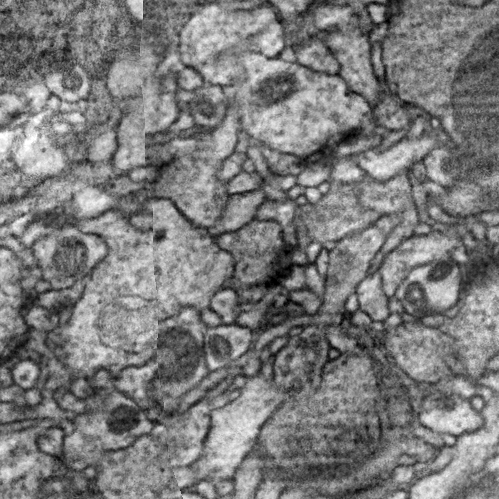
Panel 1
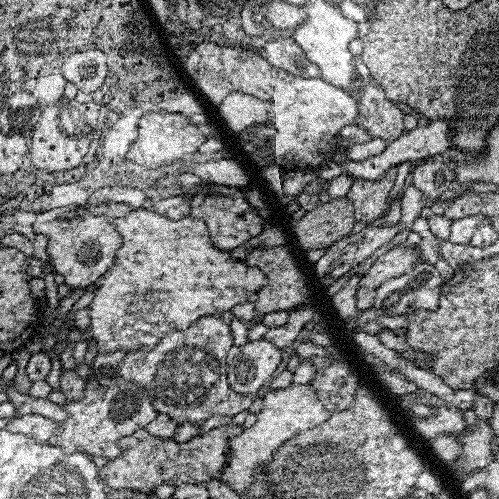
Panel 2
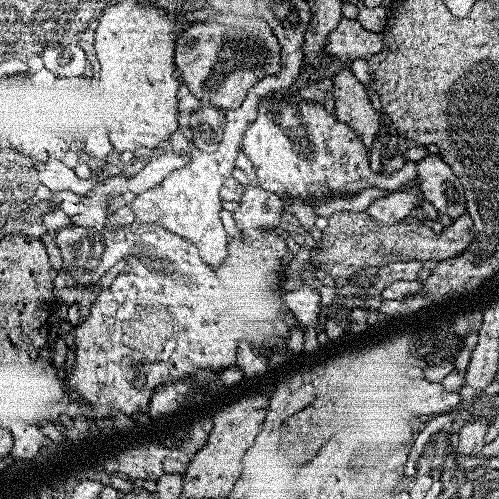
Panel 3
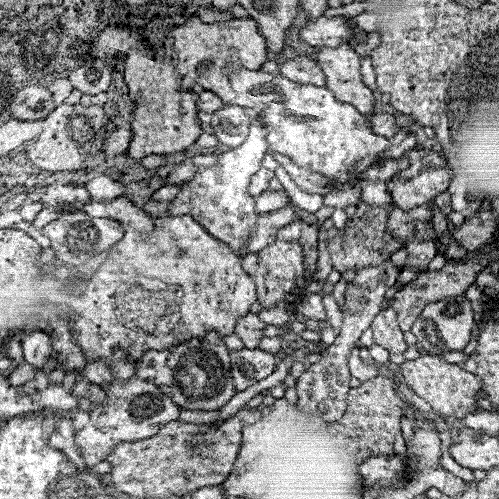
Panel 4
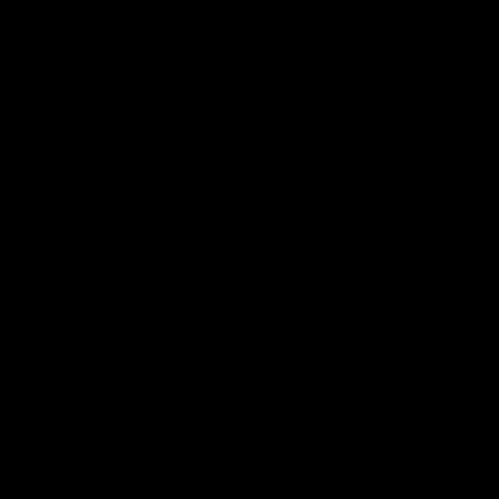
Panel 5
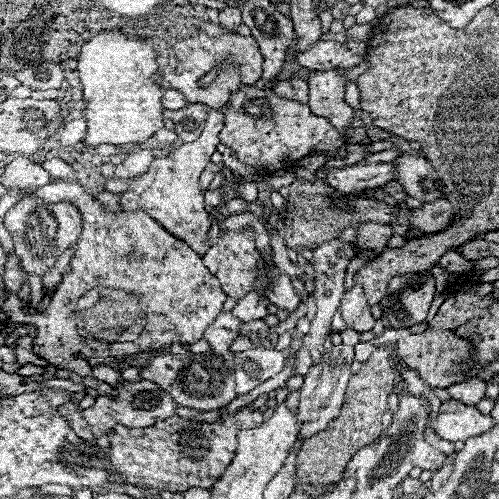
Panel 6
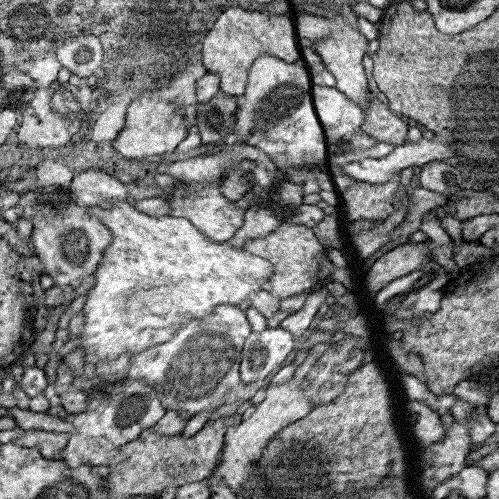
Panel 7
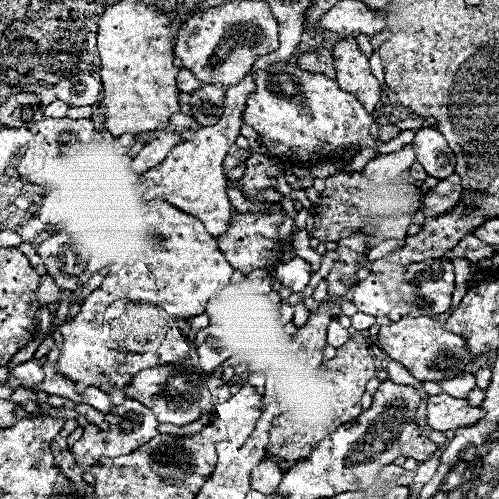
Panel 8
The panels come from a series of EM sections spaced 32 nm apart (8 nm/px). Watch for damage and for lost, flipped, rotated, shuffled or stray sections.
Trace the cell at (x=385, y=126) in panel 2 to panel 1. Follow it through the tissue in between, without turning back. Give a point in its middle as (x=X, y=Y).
(x=388, y=113)

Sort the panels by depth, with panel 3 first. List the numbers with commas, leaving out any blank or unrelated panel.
3, 8, 6, 4, 1, 7, 2

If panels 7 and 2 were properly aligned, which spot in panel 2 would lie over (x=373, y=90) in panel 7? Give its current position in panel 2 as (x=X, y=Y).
(x=365, y=77)

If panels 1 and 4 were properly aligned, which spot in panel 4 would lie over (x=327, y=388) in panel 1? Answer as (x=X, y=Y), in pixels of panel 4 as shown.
(x=352, y=413)

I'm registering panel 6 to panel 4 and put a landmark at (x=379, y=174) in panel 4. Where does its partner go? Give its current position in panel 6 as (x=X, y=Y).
(x=310, y=160)

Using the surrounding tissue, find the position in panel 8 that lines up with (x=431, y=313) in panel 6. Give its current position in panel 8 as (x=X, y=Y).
(x=452, y=303)

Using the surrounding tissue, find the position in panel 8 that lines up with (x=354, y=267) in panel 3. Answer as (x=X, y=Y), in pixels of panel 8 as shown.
(x=345, y=230)

